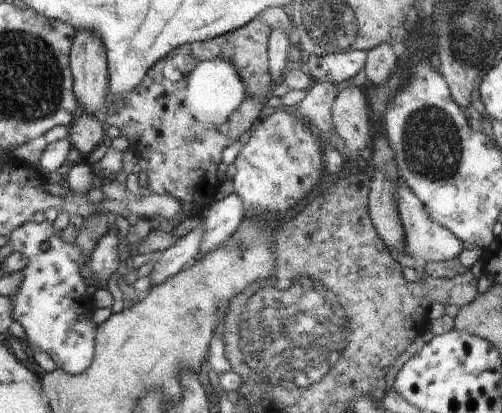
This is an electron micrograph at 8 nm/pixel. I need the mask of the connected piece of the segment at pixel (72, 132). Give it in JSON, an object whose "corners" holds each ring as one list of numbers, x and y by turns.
{"corners":[[79,111,73,123,68,127,68,139,71,146,79,153,92,153,98,146,107,141,104,134,106,127,96,118,96,114]]}

